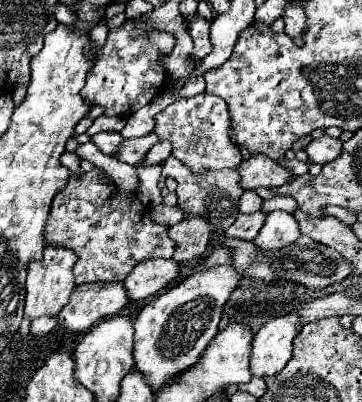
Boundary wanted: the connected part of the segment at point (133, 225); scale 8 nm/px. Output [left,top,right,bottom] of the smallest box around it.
[44,169,176,283]

